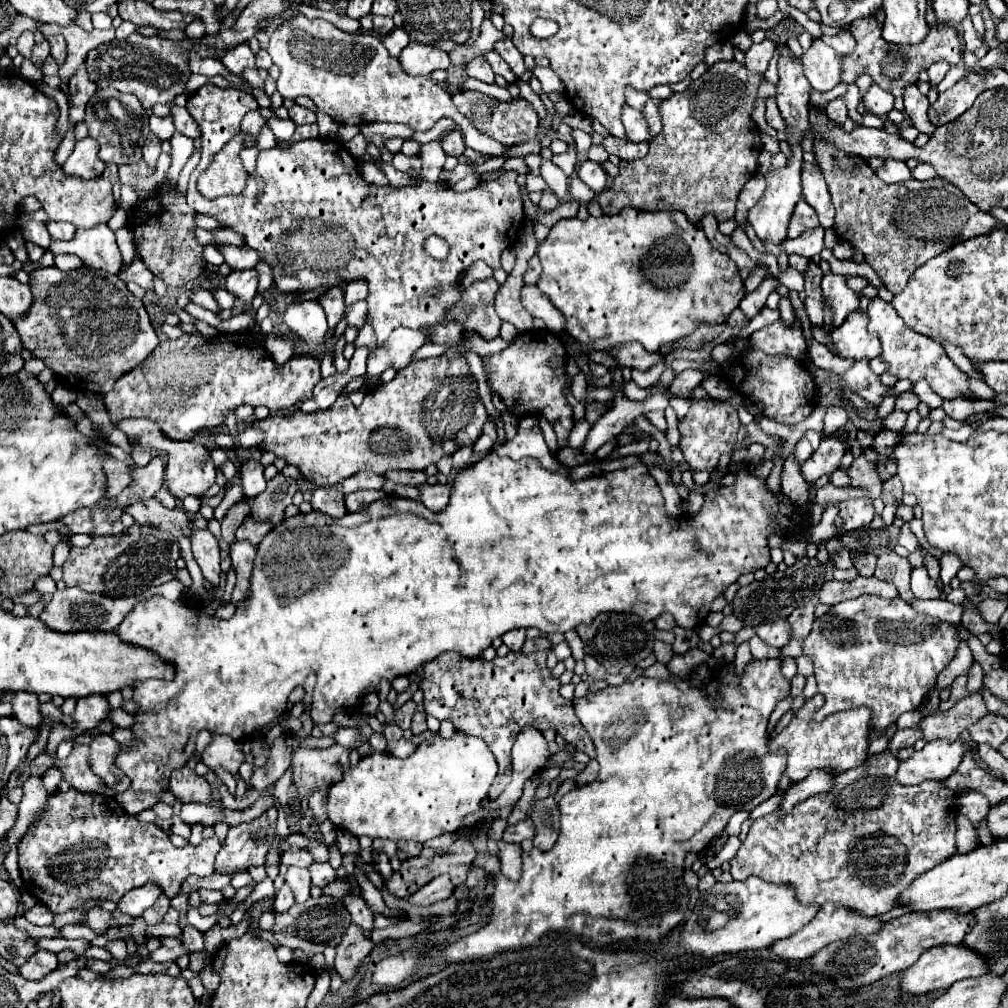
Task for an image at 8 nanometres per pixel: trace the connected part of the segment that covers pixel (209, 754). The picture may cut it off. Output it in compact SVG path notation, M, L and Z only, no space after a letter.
M213 735L211 743L203 751L201 759L211 771L225 769L233 777L237 777L237 771L241 763L245 761L245 753L237 747L237 743L227 735Z

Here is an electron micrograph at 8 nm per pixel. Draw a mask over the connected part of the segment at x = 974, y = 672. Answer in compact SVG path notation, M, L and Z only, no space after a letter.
M977 661L973 663L973 667L969 671L969 683L967 685L969 685L971 691L977 691L983 685L983 669L981 669L981 665Z

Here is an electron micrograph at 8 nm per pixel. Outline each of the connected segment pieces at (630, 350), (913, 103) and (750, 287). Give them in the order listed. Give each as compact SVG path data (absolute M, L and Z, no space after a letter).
M627 343L621 345L619 349L611 349L611 355L629 369L639 369L639 371L647 371L651 369L651 365L659 363L659 353L647 353L639 343Z
M907 85L905 93L903 93L903 101L905 101L905 113L911 117L915 127L921 133L931 135L935 131L935 127L929 123L929 117L927 117L927 109L929 109L927 97L921 95L915 85Z
M757 265L755 271L751 273L744 281L744 292L751 293L754 291L763 280L766 279L766 270L764 266Z

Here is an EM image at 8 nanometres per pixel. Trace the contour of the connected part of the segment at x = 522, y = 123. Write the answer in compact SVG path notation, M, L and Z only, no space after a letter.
M459 91L453 95L453 103L459 109L459 113L463 113L471 125L475 129L479 129L481 133L493 137L495 141L511 147L517 143L525 143L525 141L533 141L537 137L537 129L539 129L539 119L537 113L531 105L527 105L525 99L513 99L511 103L503 103L497 99L491 99L479 91Z

